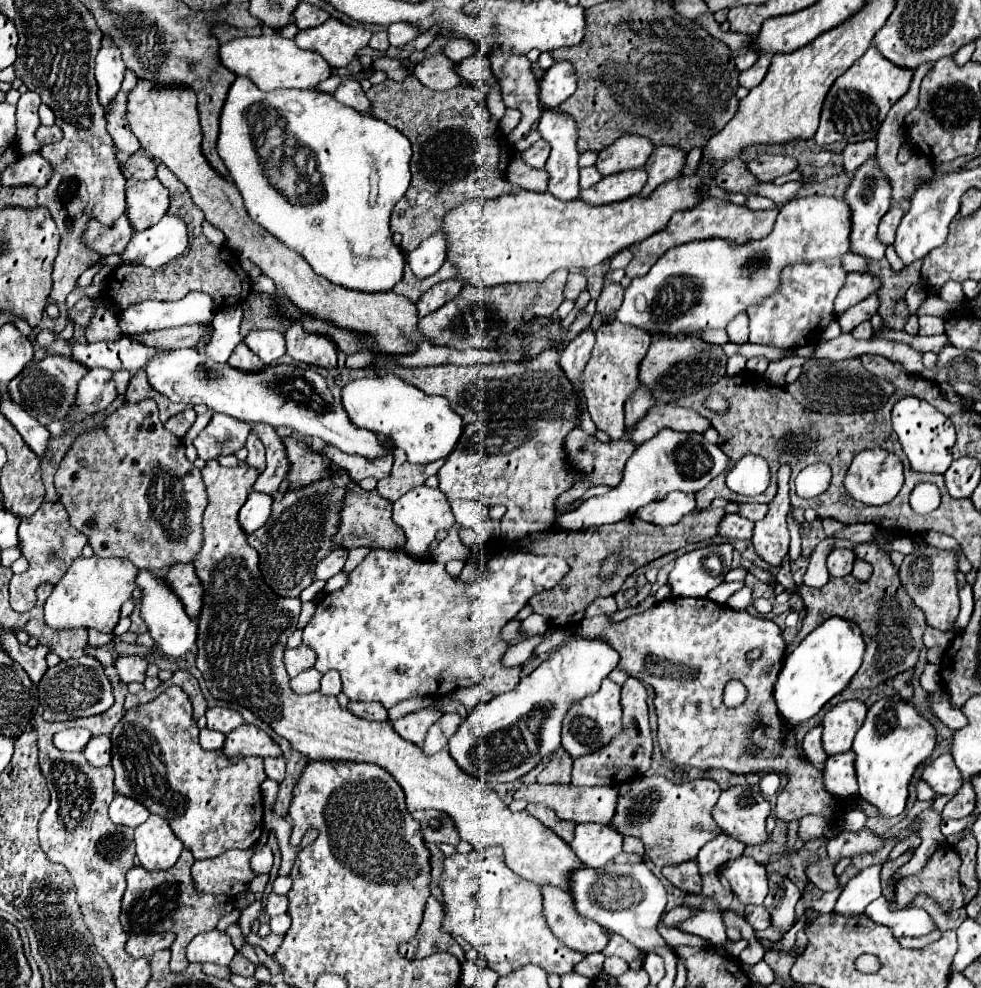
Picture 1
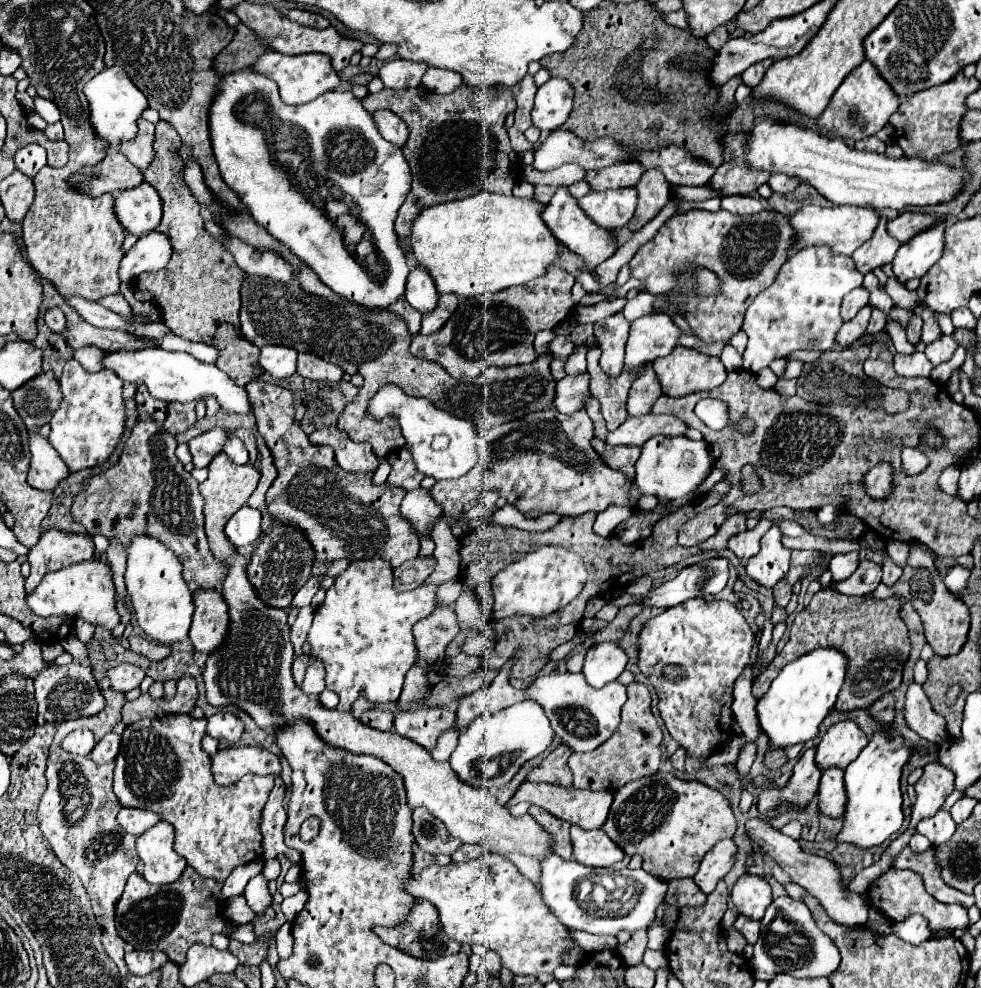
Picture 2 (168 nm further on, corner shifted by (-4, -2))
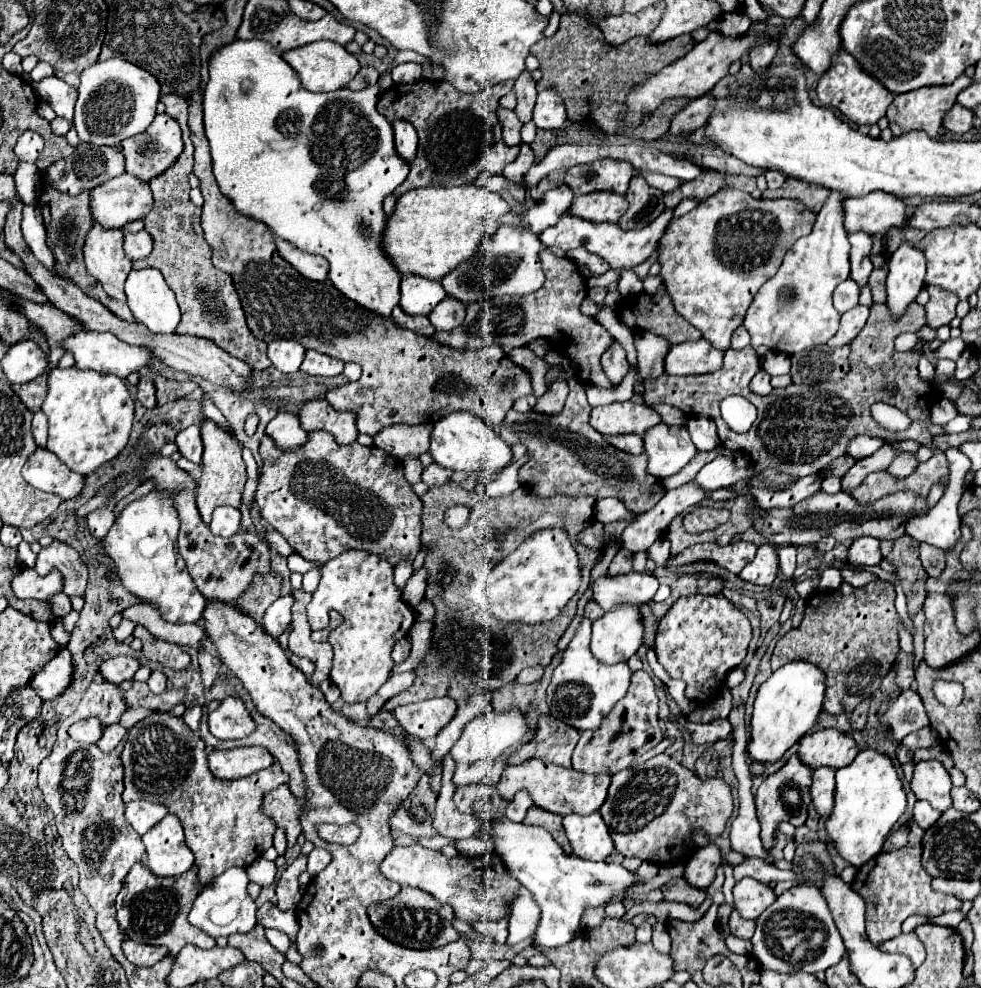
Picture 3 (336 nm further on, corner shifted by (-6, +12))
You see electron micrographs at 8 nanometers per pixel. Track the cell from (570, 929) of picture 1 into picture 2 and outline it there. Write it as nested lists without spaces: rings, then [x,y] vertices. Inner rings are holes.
[[[511,854],[509,860],[519,868],[523,876],[527,876],[531,882],[535,882],[535,886],[539,886],[539,862],[535,858],[523,856],[523,854]]]

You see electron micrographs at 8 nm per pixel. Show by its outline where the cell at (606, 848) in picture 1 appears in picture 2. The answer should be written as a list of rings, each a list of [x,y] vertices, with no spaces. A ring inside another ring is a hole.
[[[571,826],[571,842],[573,842],[575,860],[585,866],[605,868],[605,866],[613,866],[625,856],[625,852],[617,844],[613,844],[613,840],[601,828],[583,830],[579,826]]]

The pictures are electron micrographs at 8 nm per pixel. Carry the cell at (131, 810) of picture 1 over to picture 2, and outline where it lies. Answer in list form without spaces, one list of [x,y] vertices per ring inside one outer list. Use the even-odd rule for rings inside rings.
[[[121,808],[117,814],[117,822],[123,826],[125,832],[139,836],[143,834],[147,828],[155,826],[161,818],[155,812],[147,812],[147,810],[135,810],[135,808]]]

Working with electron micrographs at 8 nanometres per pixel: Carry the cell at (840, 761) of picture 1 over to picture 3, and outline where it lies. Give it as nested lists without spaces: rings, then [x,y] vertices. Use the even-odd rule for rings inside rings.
[[[827,766],[817,768],[813,772],[813,784],[811,784],[811,800],[819,816],[829,816],[833,810],[833,794],[835,794],[835,770],[829,770]]]

